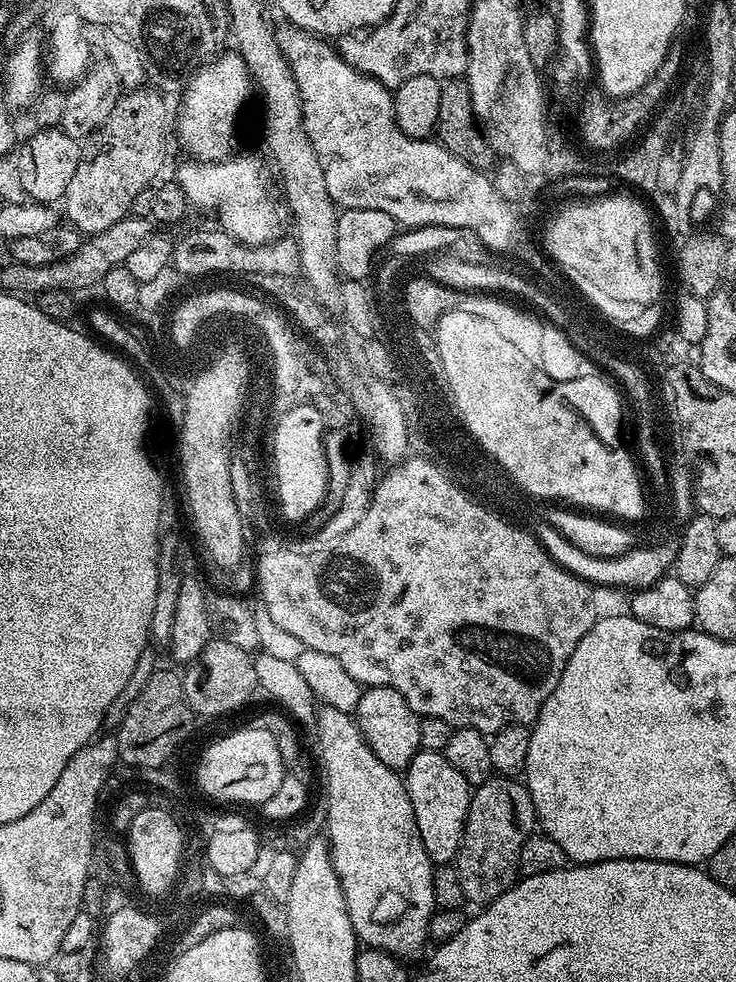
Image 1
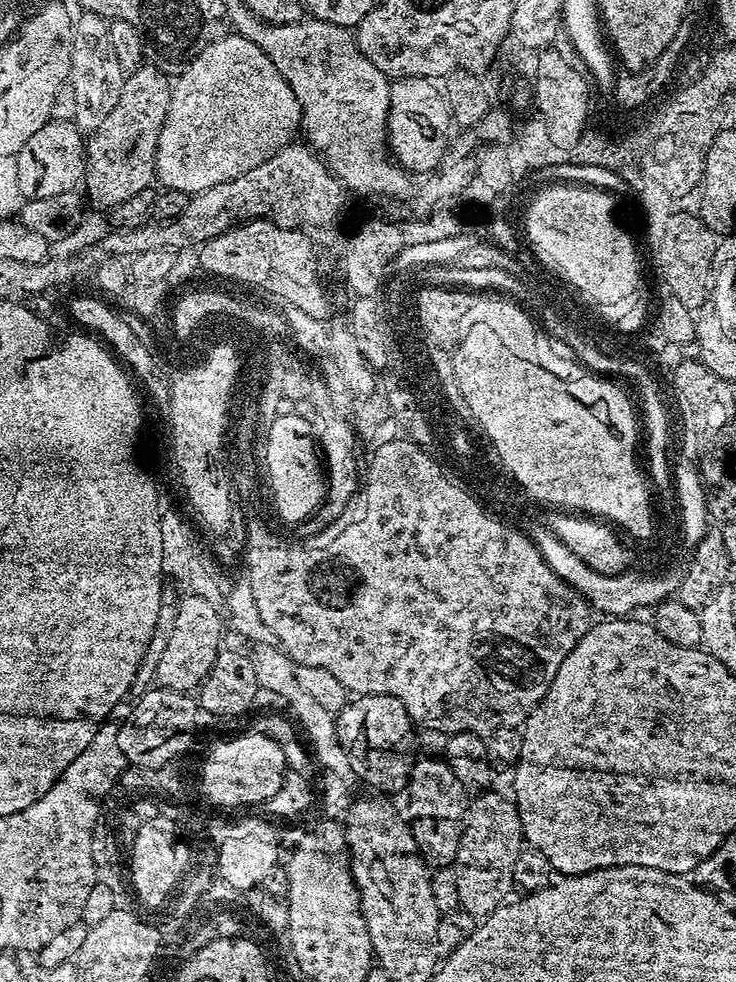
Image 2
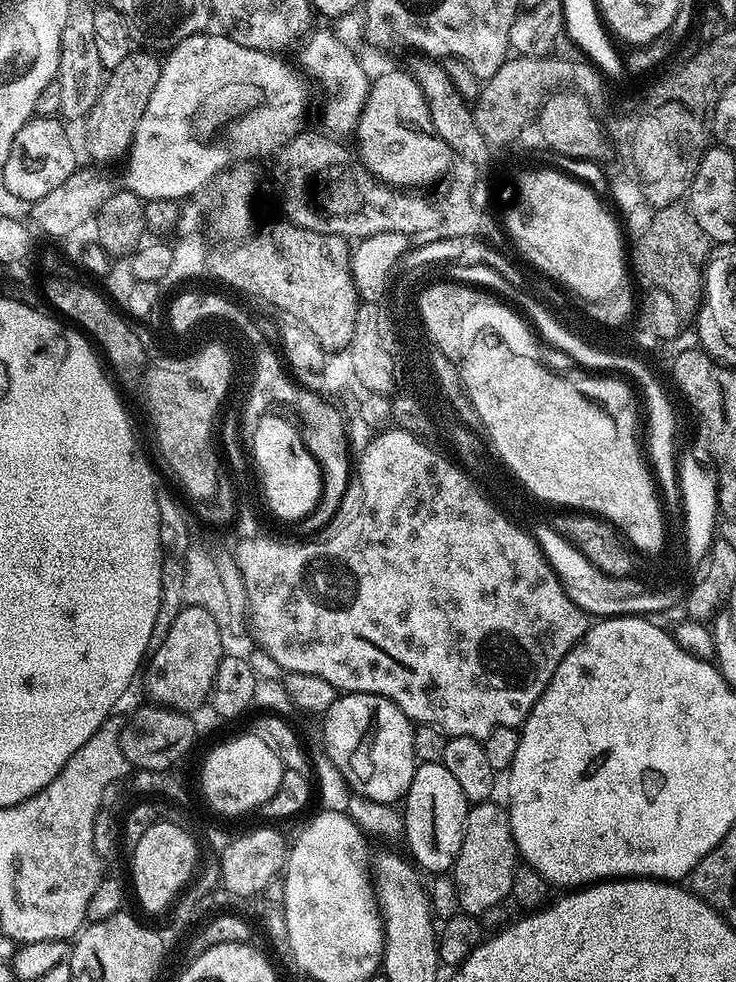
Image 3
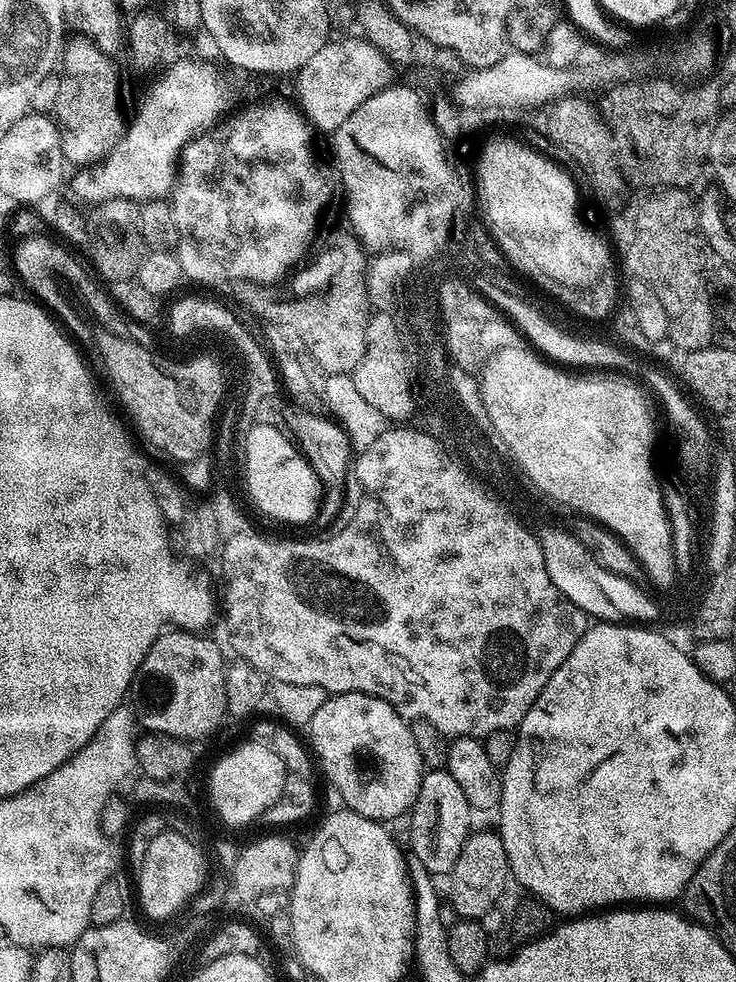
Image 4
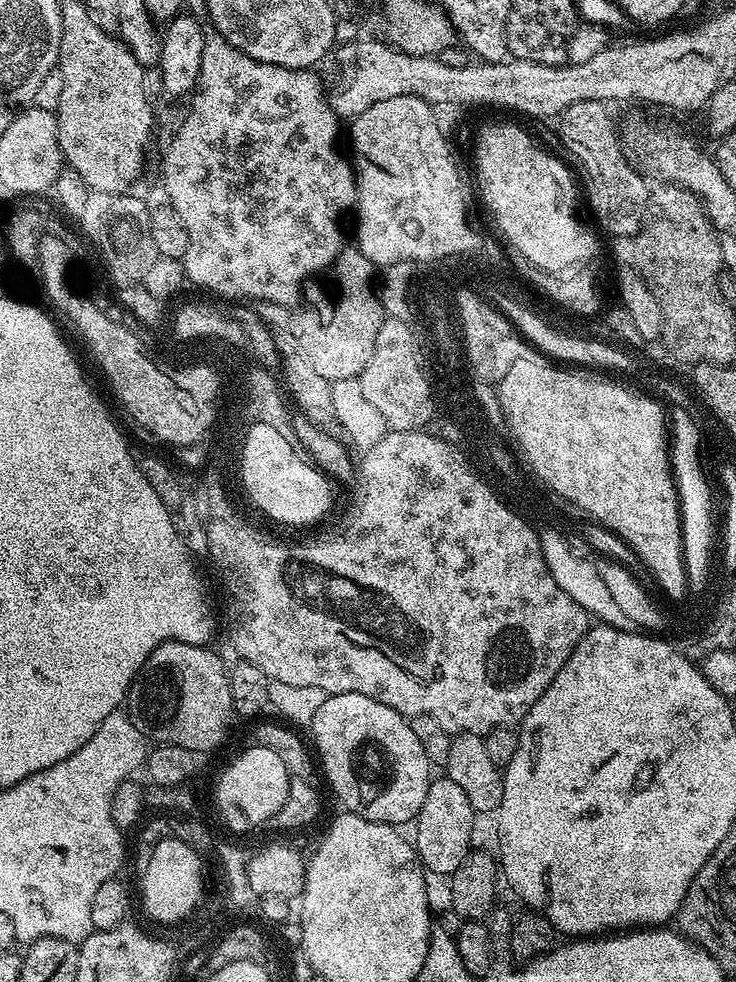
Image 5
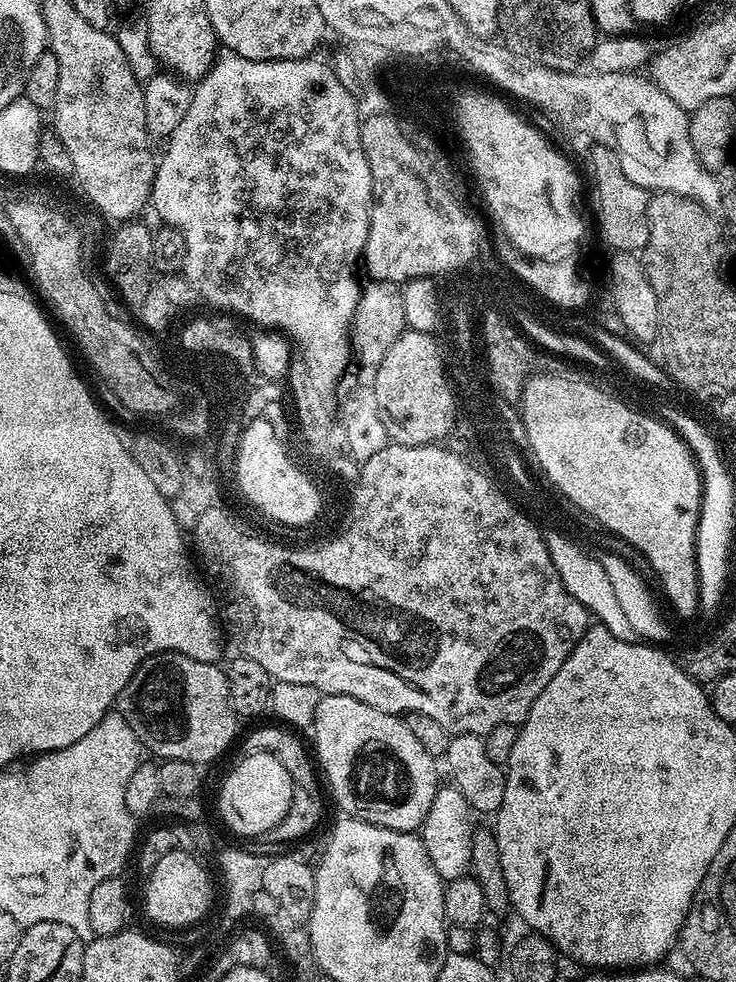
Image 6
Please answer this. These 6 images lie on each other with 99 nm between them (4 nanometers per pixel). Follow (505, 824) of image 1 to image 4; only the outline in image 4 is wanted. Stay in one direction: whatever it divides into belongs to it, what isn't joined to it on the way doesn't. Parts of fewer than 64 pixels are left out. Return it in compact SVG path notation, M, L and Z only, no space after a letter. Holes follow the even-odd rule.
M473 831L462 846L462 854L458 854L458 862L454 862L450 873L452 879L452 896L450 903L454 910L465 920L480 920L500 900L500 895L510 885L506 846L502 846L499 831Z

